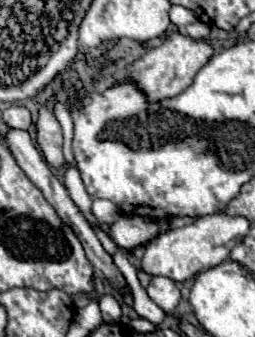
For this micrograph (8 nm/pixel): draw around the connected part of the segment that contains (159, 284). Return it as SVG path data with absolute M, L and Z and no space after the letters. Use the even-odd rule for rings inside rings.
M154 276L146 292L166 314L170 314L180 302L180 290L176 288L176 282L164 276Z

